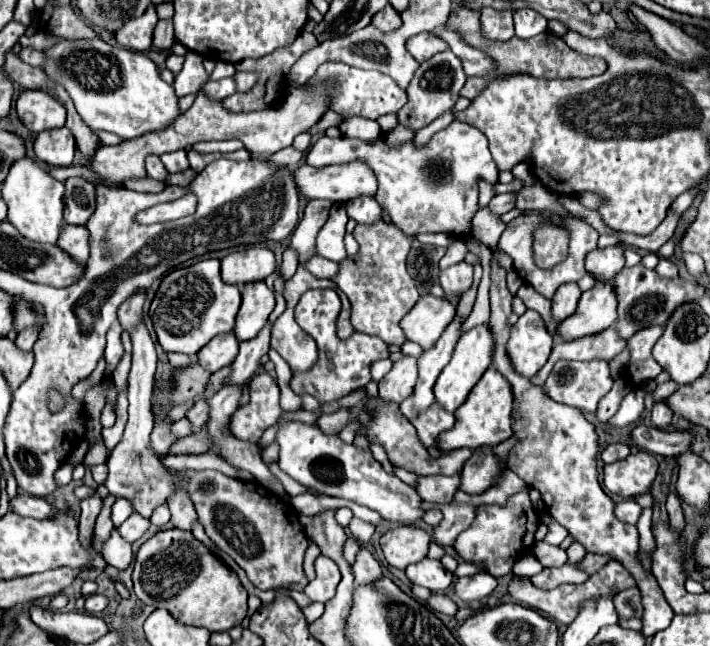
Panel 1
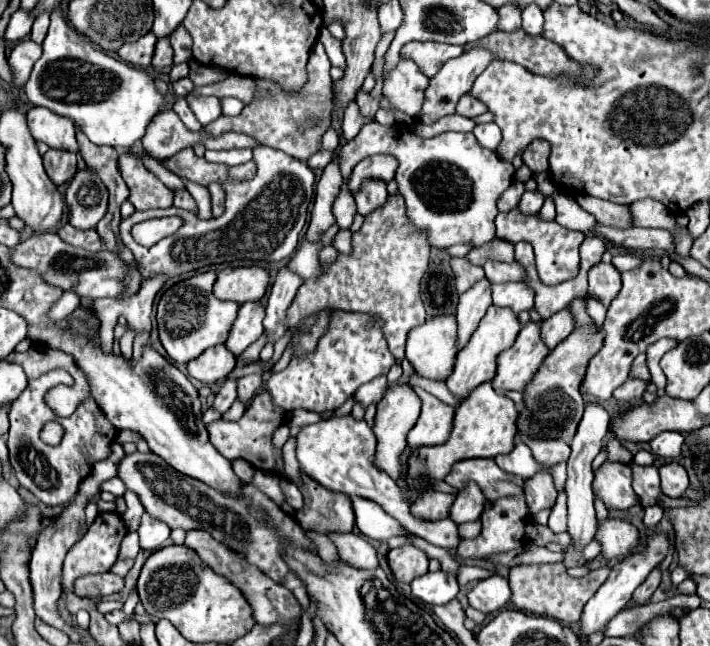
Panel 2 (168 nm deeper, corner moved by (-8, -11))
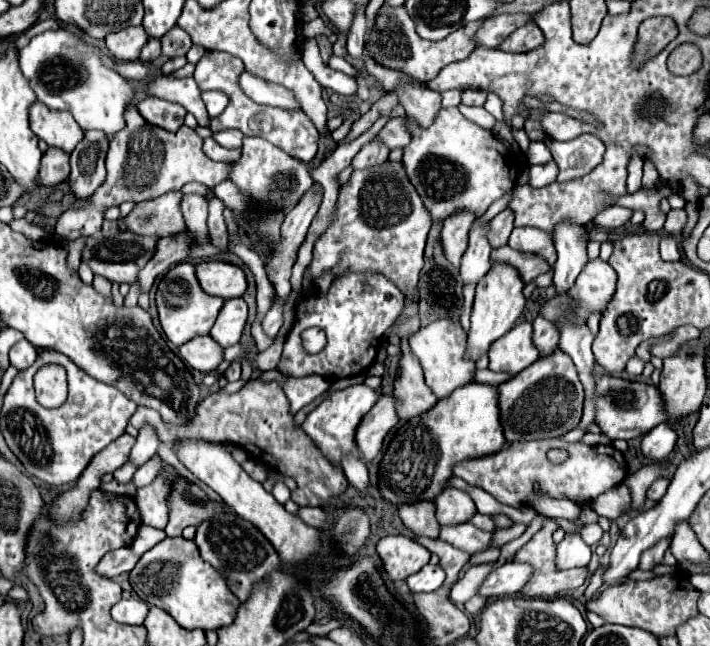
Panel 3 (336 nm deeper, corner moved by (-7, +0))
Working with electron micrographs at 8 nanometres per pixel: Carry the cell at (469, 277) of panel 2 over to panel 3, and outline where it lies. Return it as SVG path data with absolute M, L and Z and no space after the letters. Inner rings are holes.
M459 212L457 216L451 216L451 218L447 218L443 222L443 230L441 230L443 252L445 252L447 260L451 260L451 264L455 264L455 268L459 268L461 256L467 250L469 228L471 228L473 220L475 220L473 214Z

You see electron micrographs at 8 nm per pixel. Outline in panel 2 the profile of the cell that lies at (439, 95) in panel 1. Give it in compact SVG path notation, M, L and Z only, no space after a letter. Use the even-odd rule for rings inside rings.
M472 47L470 51L462 53L460 57L446 61L446 63L442 65L442 69L430 79L430 87L426 89L426 101L424 101L424 105L422 105L422 111L420 111L420 115L418 115L418 121L430 125L430 123L438 121L440 117L454 113L454 105L458 103L458 99L460 99L466 91L470 91L474 79L476 79L494 59L496 59L496 55L494 55L492 51L488 51L488 49L484 49L484 47Z

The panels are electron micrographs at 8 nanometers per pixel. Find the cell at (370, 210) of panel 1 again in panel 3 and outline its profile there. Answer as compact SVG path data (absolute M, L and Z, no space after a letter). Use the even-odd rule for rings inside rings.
M371 140L369 144L365 144L361 148L361 152L353 158L351 168L353 170L363 170L363 168L371 168L371 166L379 166L387 160L389 150L379 142L379 140Z

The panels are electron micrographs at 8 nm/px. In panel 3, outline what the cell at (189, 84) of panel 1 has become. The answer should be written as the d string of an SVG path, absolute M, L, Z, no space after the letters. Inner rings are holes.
M247 70L241 72L239 86L257 104L279 106L279 108L299 108L295 96L287 88L283 88L279 84L271 84L267 80L259 80L257 76L251 76L251 72L247 72Z

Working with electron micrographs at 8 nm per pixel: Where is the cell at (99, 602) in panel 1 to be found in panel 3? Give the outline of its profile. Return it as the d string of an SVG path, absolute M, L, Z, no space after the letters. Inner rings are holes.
M135 598L119 600L111 608L111 616L123 624L141 624L147 618L147 612L149 612L149 604Z

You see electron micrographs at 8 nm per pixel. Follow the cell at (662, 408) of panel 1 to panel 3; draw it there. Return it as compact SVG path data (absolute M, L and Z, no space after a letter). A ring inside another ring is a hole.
M663 422L643 436L641 452L649 460L663 462L663 460L667 460L669 452L675 448L675 442L677 442L677 434L675 434L673 426Z

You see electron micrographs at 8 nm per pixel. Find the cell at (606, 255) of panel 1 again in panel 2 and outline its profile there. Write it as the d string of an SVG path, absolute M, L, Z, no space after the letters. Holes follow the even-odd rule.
M598 263L588 271L588 295L602 305L608 307L618 295L620 287L620 273L616 267L612 267L612 263Z

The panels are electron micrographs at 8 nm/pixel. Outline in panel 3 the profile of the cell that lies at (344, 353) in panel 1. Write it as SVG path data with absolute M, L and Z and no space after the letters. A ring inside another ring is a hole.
M349 274L337 278L327 296L303 298L295 308L295 324L287 334L285 348L277 370L285 376L303 378L303 376L323 376L327 382L339 378L357 376L365 372L377 358L381 338L385 330L397 320L403 310L403 294L399 288L381 274ZM307 328L321 328L327 334L327 346L321 354L307 354L301 346L301 332Z

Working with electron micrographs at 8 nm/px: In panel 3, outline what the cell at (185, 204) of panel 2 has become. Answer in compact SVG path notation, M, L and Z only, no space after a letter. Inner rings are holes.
M183 194L181 210L185 224L191 232L195 232L197 240L209 240L207 232L207 200L201 194Z

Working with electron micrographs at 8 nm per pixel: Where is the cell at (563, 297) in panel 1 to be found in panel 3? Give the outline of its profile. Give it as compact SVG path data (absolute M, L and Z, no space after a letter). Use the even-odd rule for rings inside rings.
M537 316L533 322L533 344L539 348L541 356L551 354L559 342L559 328L543 316Z

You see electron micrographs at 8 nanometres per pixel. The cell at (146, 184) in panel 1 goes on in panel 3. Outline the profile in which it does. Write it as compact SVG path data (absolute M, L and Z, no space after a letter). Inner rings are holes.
M129 108L125 116L127 126L113 136L109 152L107 152L107 180L97 192L91 196L89 206L85 210L65 210L55 226L55 232L67 240L77 240L85 236L101 234L103 210L109 206L119 206L121 202L143 202L149 198L157 198L171 190L181 190L187 182L199 182L207 188L215 188L215 184L229 178L233 164L215 162L207 158L201 150L203 140L195 134L195 130L181 126L177 132L167 132L163 128L151 126L143 120L143 116Z

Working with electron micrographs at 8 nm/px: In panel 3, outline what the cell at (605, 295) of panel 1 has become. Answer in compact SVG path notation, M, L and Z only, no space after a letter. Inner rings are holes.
M557 348L551 356L541 356L515 378L497 386L501 424L509 442L557 438L577 428L583 410L583 386L577 378L573 360Z

